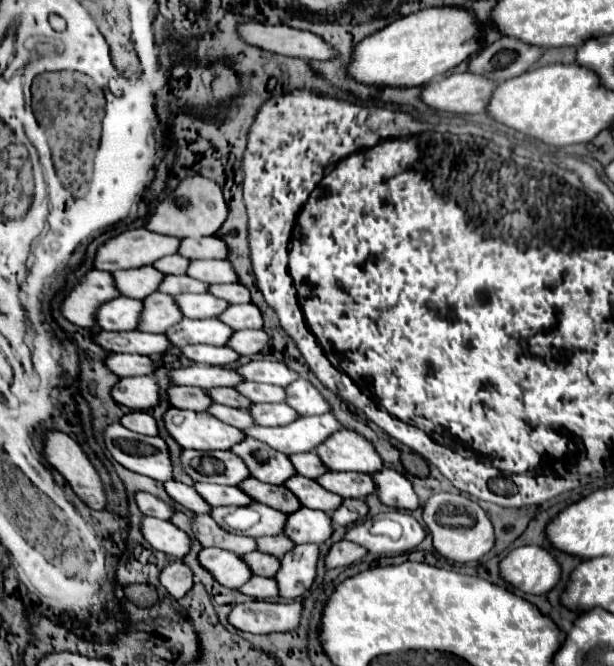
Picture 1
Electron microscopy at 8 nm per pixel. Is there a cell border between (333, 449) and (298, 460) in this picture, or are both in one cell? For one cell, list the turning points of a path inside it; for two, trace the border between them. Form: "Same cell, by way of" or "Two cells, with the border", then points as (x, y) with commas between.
Two cells, with the border (316, 450), (317, 455), (321, 457), (321, 461), (323, 461), (328, 470)

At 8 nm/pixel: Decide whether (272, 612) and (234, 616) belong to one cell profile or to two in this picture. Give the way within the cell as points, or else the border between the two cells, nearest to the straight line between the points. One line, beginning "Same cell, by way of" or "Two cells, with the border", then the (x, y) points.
Same cell, by way of (257, 626)

